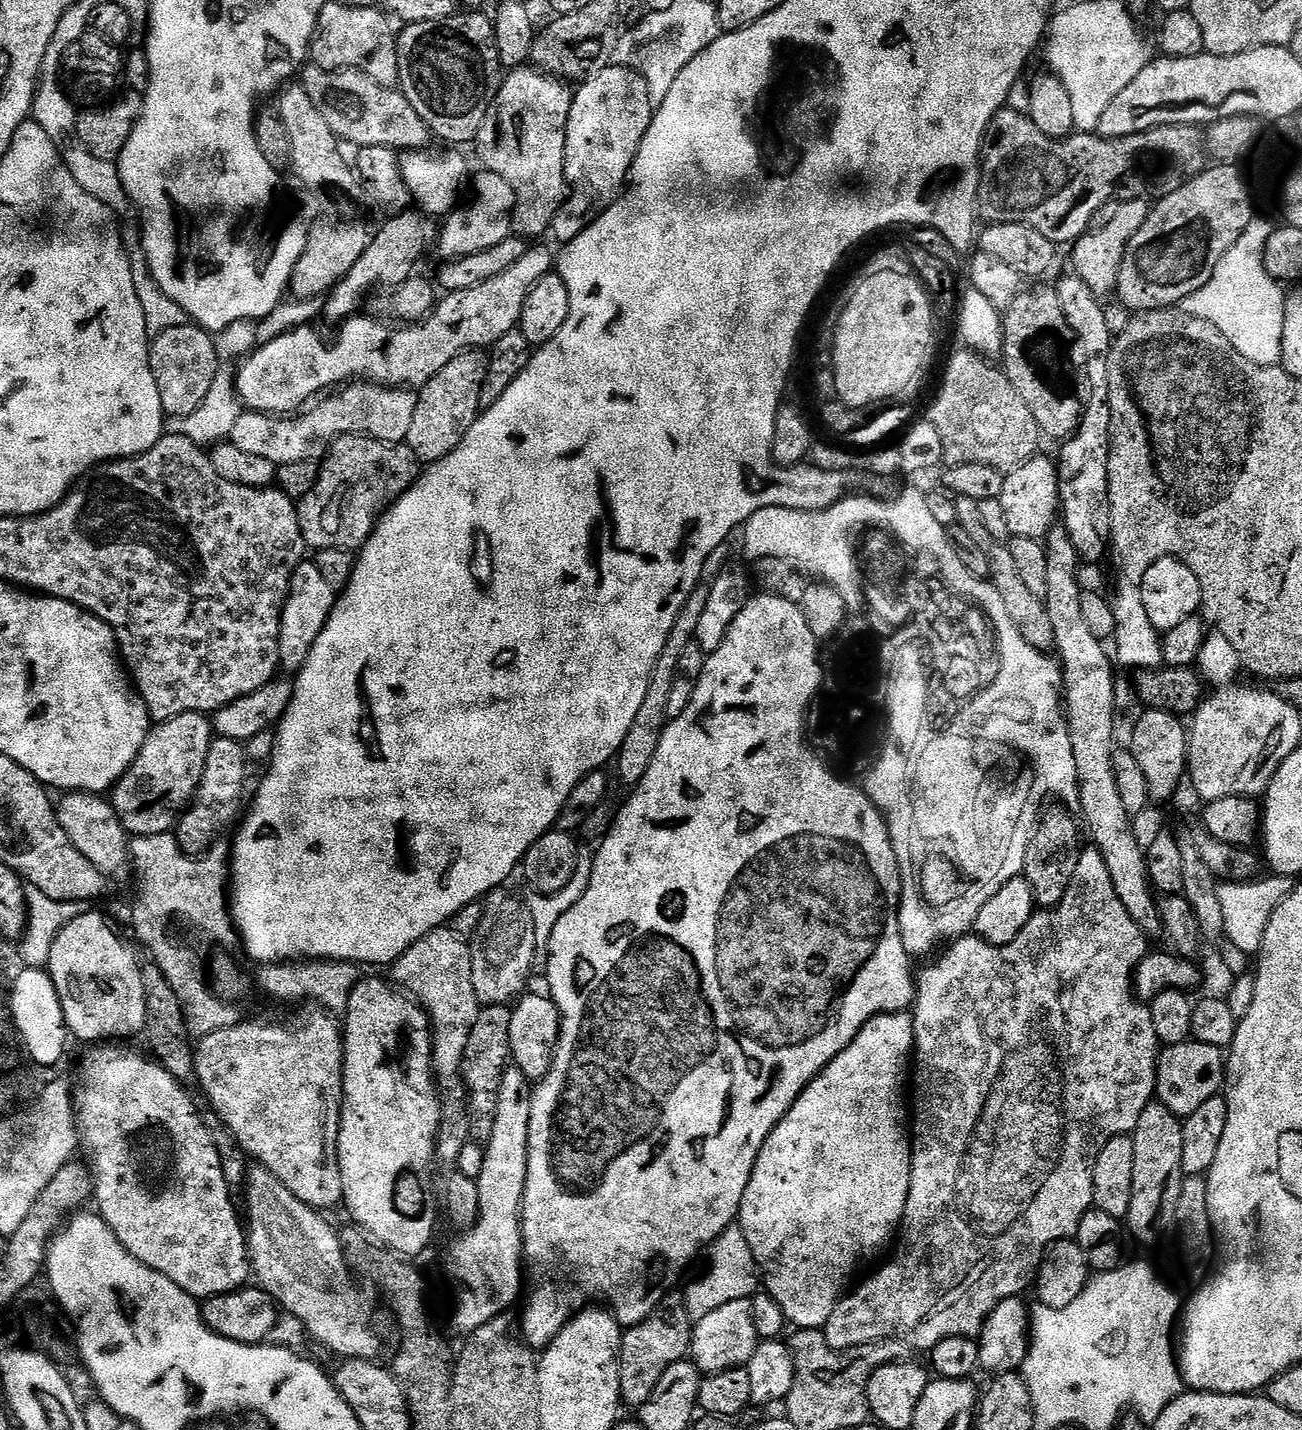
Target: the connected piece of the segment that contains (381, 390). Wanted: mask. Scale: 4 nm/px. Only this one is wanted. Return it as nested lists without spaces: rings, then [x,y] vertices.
[[[349,382],[339,390],[317,399],[311,407],[299,414],[280,415],[244,410],[234,425],[230,443],[238,446],[238,450],[244,454],[270,458],[270,462],[277,466],[286,462],[323,461],[328,454],[329,444],[336,437],[351,432],[373,436],[375,440],[387,444],[402,444],[408,439],[416,398],[417,393],[404,386]]]

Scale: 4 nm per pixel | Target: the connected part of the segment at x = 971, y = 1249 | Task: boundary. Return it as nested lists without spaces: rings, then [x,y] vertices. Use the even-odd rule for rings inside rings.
[[[1088,846],[1083,849],[1078,858],[1078,866],[1074,870],[1074,878],[1062,898],[1062,902],[1057,908],[1047,910],[1037,910],[1033,912],[1030,922],[1022,926],[1022,934],[1014,938],[1014,942],[1009,944],[991,944],[982,939],[981,936],[969,934],[964,936],[937,964],[932,964],[929,968],[919,969],[918,987],[914,1001],[914,1019],[916,1021],[916,1047],[914,1049],[914,1072],[916,1068],[916,1108],[914,1104],[914,1131],[912,1132],[912,1181],[910,1182],[910,1198],[906,1198],[906,1210],[904,1211],[904,1221],[900,1223],[898,1235],[894,1249],[896,1257],[889,1264],[882,1265],[856,1293],[845,1295],[834,1314],[830,1314],[830,1322],[825,1324],[822,1331],[824,1337],[830,1342],[830,1346],[838,1349],[857,1348],[859,1344],[868,1344],[871,1340],[896,1339],[903,1341],[908,1347],[913,1349],[930,1352],[938,1342],[947,1336],[950,1337],[979,1337],[984,1328],[984,1323],[988,1320],[988,1315],[1006,1298],[1019,1296],[1027,1293],[1033,1287],[1034,1281],[1040,1270],[1040,1263],[1049,1245],[1054,1241],[1064,1239],[1075,1239],[1078,1234],[1078,1226],[1082,1226],[1082,1218],[1093,1207],[1094,1198],[1094,1166],[1098,1162],[1098,1154],[1102,1154],[1102,1146],[1110,1142],[1110,1138],[1135,1133],[1138,1126],[1138,1118],[1142,1118],[1142,1110],[1146,1110],[1148,1104],[1153,1103],[1156,1096],[1156,1066],[1160,1062],[1162,1045],[1158,1034],[1154,1030],[1154,1018],[1152,1009],[1145,1001],[1141,1000],[1134,991],[1134,977],[1136,967],[1142,962],[1142,958],[1150,951],[1149,937],[1144,935],[1144,931],[1130,918],[1126,912],[1126,906],[1122,906],[1122,898],[1118,898],[1118,890],[1114,890],[1114,882],[1110,880],[1110,870],[1107,869],[1106,862],[1102,854],[1095,846]]]

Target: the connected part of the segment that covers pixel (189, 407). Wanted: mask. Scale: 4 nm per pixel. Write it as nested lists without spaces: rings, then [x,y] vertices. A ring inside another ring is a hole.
[[[189,322],[182,326],[174,326],[166,330],[161,336],[151,341],[148,357],[150,358],[150,370],[154,374],[154,382],[158,382],[158,394],[162,398],[165,417],[186,416],[193,414],[206,399],[214,378],[222,369],[217,354],[214,350],[213,337],[195,323]]]

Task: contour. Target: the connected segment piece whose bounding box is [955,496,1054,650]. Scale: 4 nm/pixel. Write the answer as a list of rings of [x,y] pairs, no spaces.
[[[966,496],[955,497],[956,502],[956,523],[964,527],[970,533],[970,538],[982,546],[982,550],[988,559],[991,583],[1001,592],[1002,598],[1006,601],[1007,611],[1013,618],[1014,624],[1022,632],[1022,636],[1041,650],[1048,650],[1053,647],[1052,626],[1050,614],[1044,606],[1044,602],[1039,591],[1031,588],[1033,585],[1026,579],[1024,573],[1018,570],[1018,562],[1014,562],[1014,554],[1010,554],[1007,543],[999,540],[997,533],[993,531],[987,520],[984,518],[984,509],[981,501]]]

